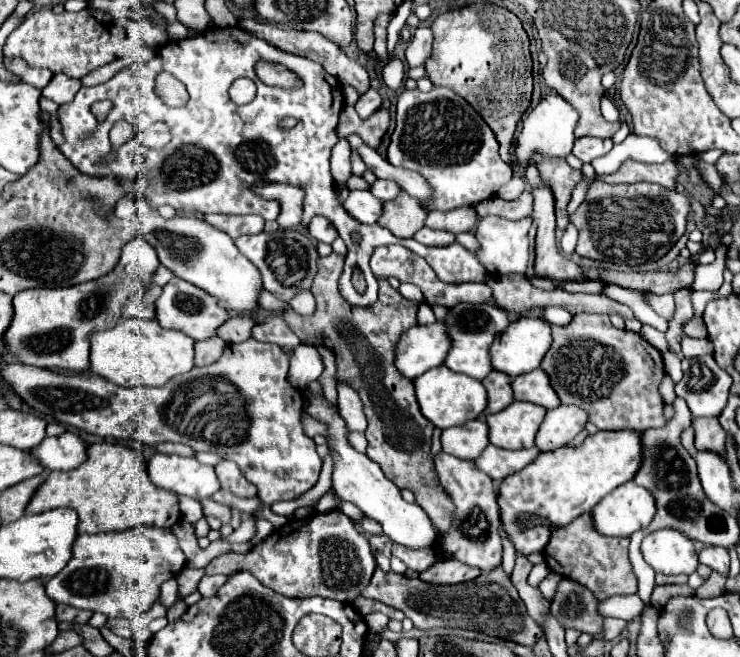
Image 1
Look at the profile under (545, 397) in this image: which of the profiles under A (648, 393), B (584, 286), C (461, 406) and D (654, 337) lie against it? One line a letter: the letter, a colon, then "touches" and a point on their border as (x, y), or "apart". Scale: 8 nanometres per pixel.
A: touches (550, 384)
B: apart
C: apart
D: apart

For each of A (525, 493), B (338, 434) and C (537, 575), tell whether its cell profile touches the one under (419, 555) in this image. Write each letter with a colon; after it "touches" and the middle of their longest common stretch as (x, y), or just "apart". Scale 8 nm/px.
A: apart
B: touches (412, 548)
C: apart

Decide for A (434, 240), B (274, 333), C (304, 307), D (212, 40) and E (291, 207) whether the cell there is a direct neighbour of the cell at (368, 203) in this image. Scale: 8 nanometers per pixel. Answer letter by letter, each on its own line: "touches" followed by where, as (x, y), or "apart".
A: apart
B: apart
C: apart
D: touches (355, 217)
E: apart

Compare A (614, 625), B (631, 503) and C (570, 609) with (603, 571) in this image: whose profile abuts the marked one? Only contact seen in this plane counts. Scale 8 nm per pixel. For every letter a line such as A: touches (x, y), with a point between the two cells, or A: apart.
A: apart
B: touches (605, 533)
C: touches (585, 586)

